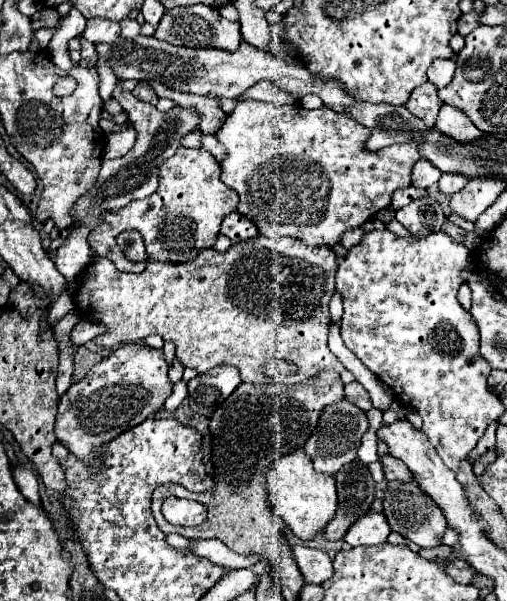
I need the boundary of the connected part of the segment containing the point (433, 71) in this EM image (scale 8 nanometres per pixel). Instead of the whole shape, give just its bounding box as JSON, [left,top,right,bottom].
[426,59,456,89]

